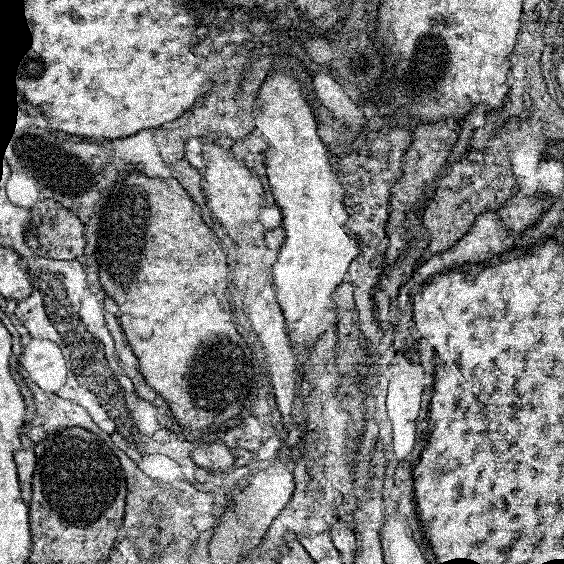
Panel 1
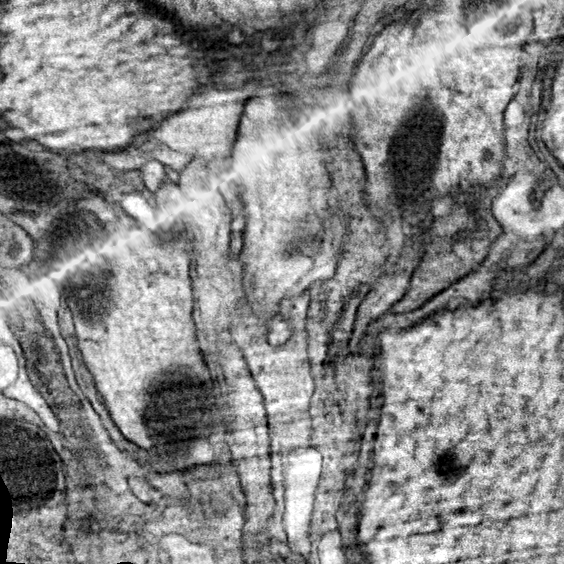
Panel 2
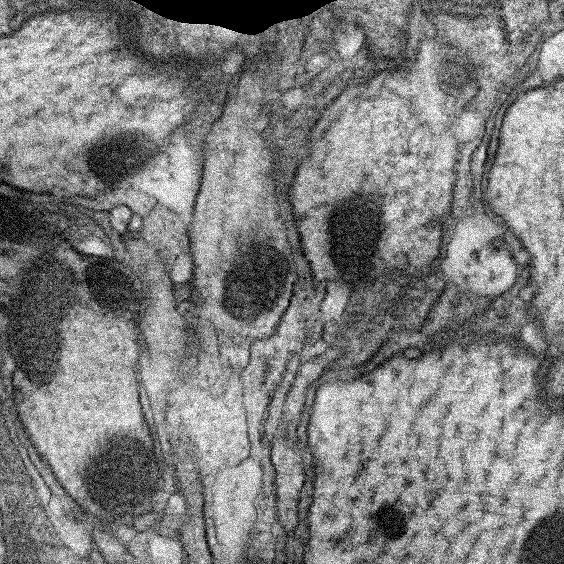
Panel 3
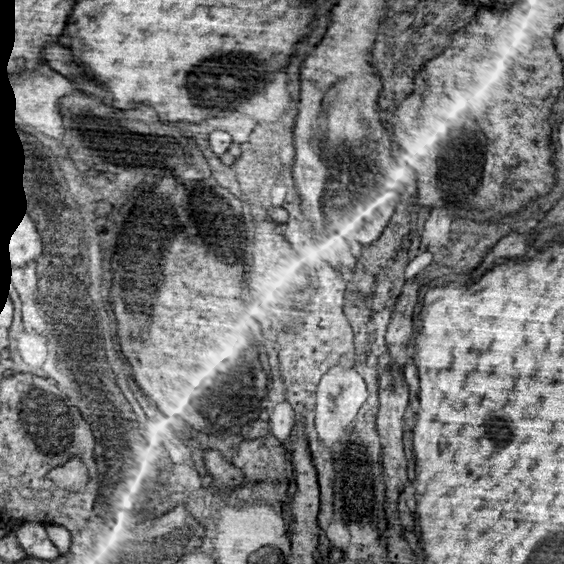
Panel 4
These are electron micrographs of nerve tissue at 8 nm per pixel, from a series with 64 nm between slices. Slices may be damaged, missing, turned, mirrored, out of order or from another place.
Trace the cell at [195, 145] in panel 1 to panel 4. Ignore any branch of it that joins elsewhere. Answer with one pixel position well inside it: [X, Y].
[221, 142]

